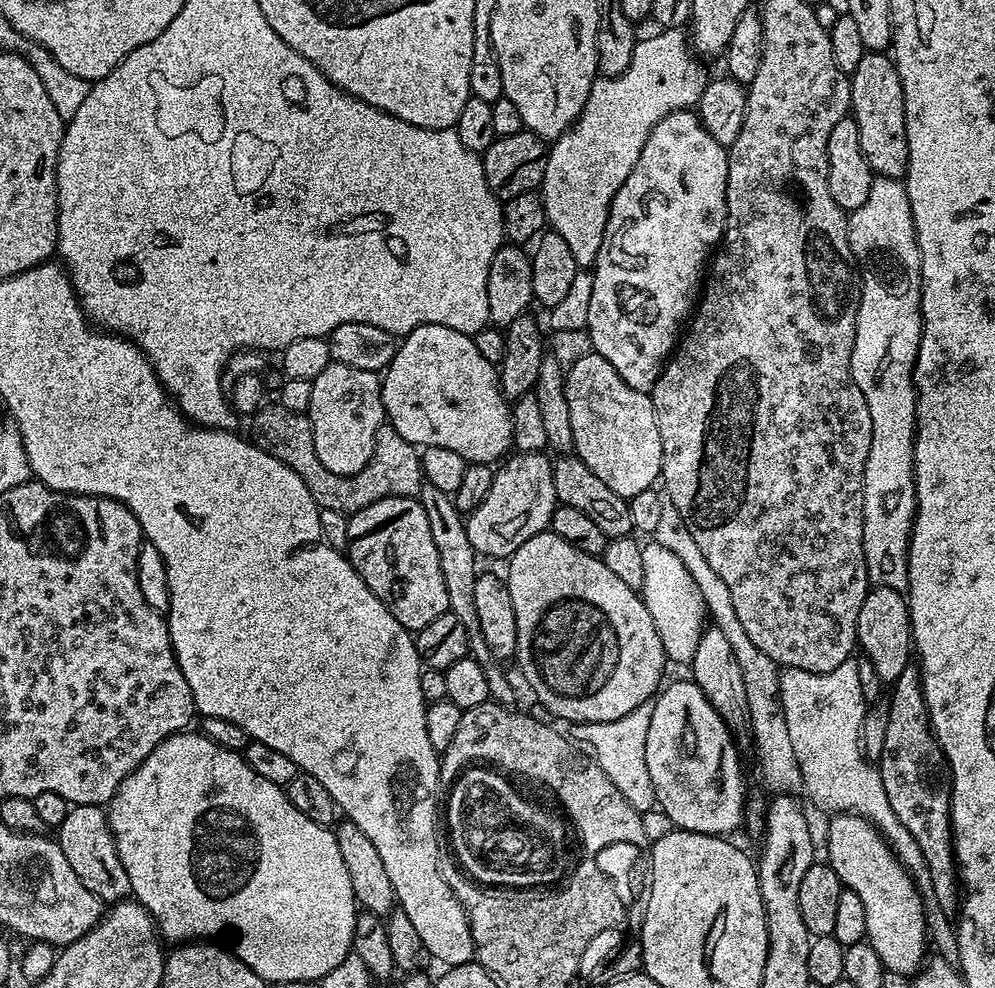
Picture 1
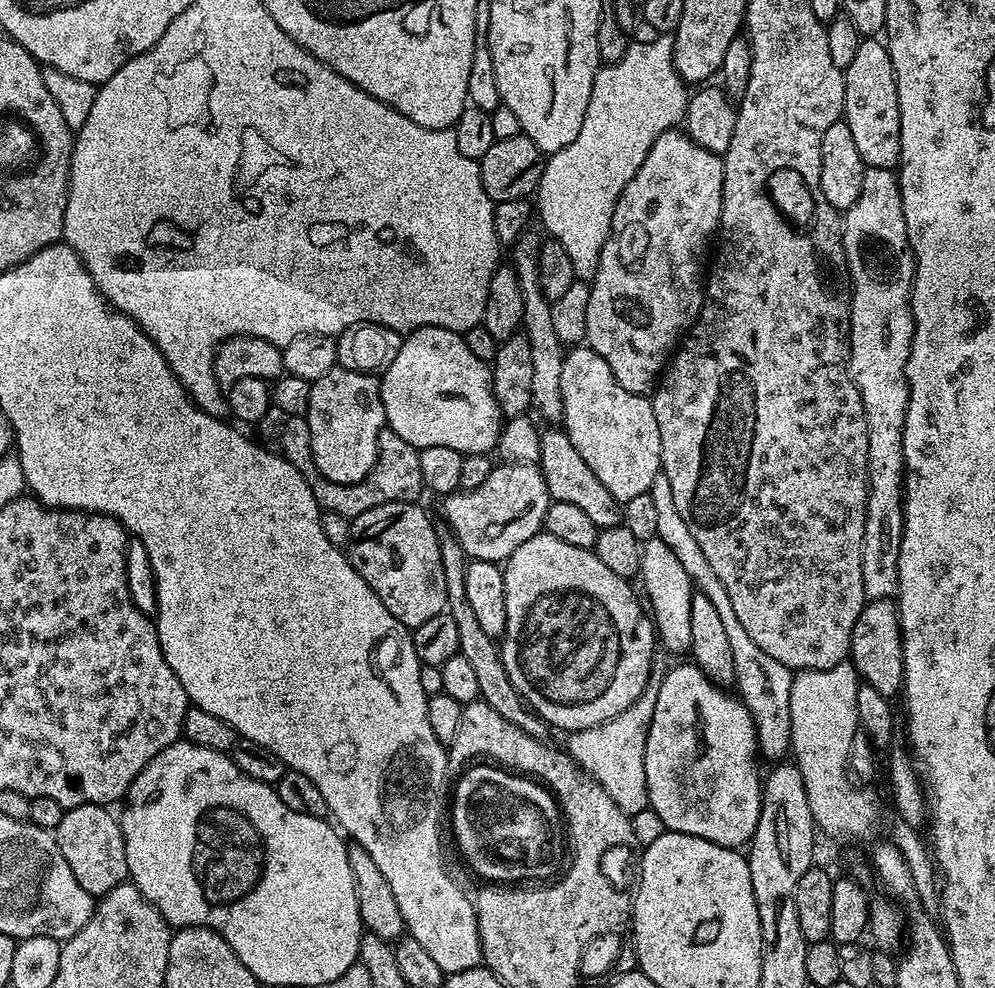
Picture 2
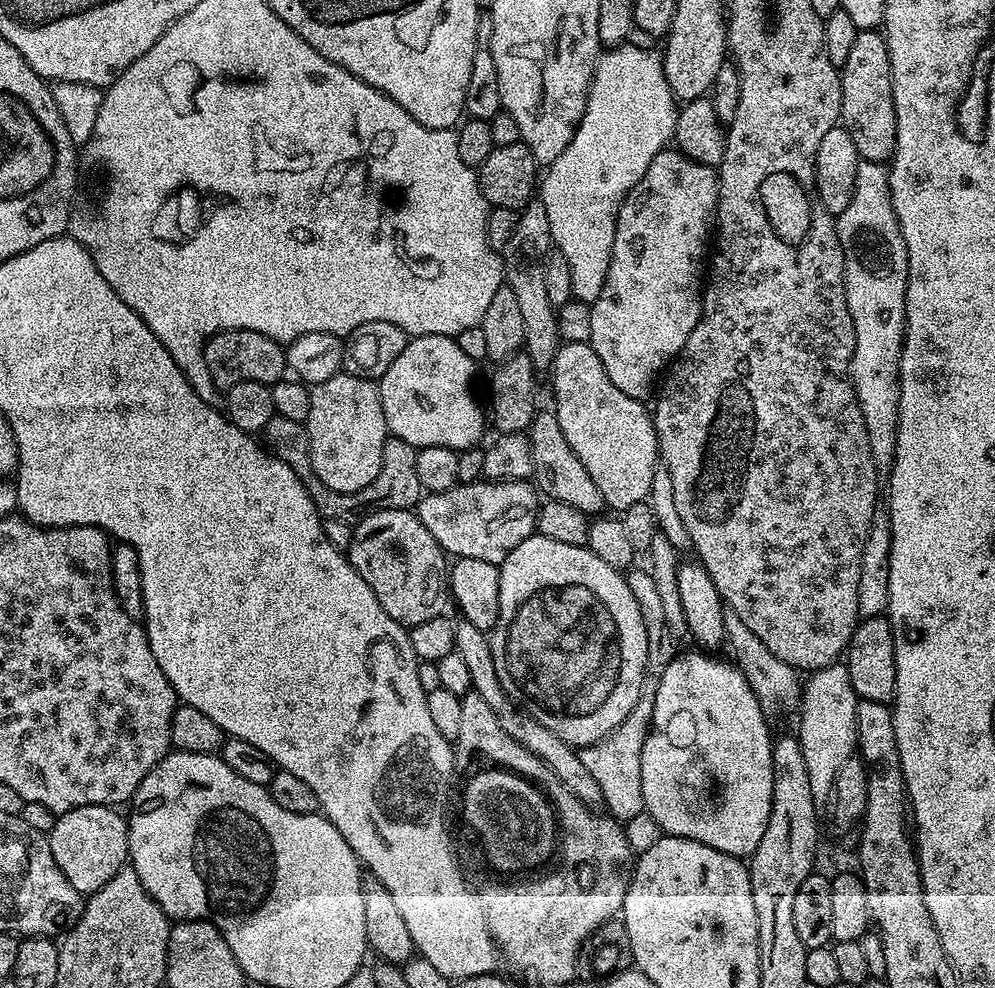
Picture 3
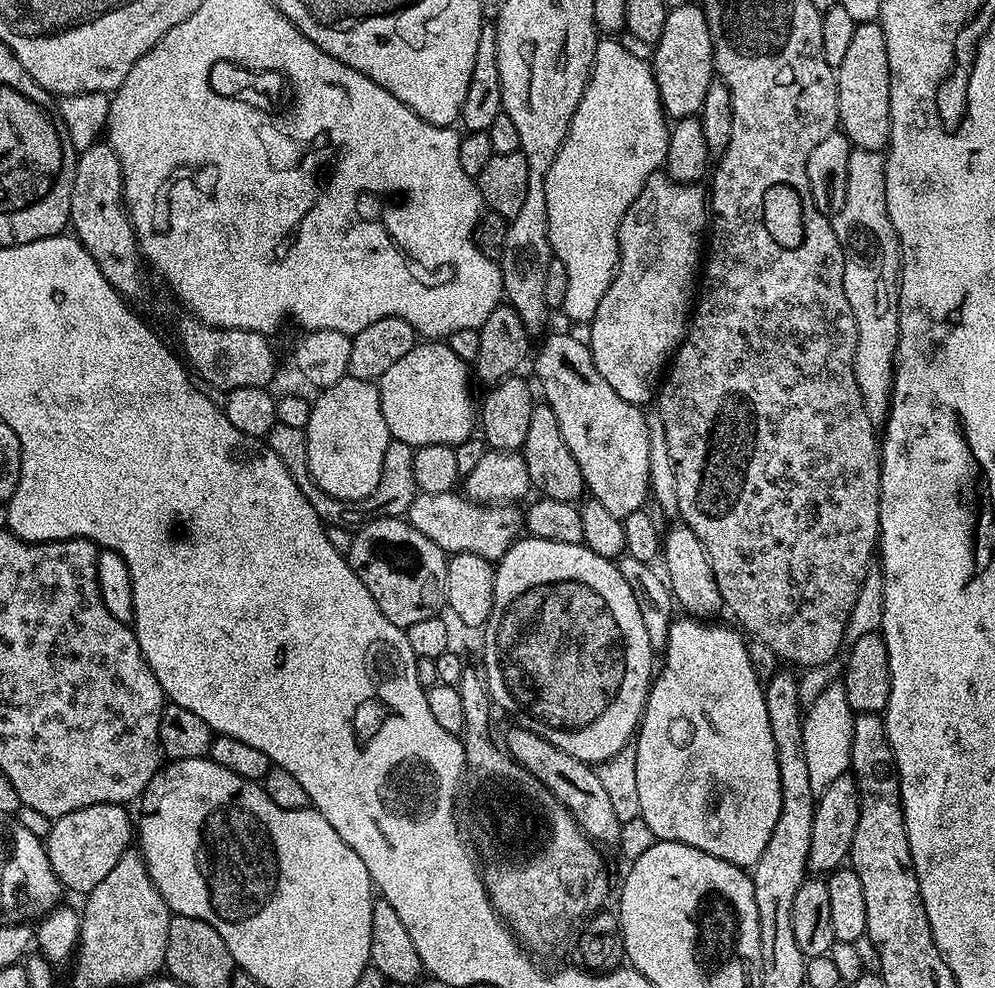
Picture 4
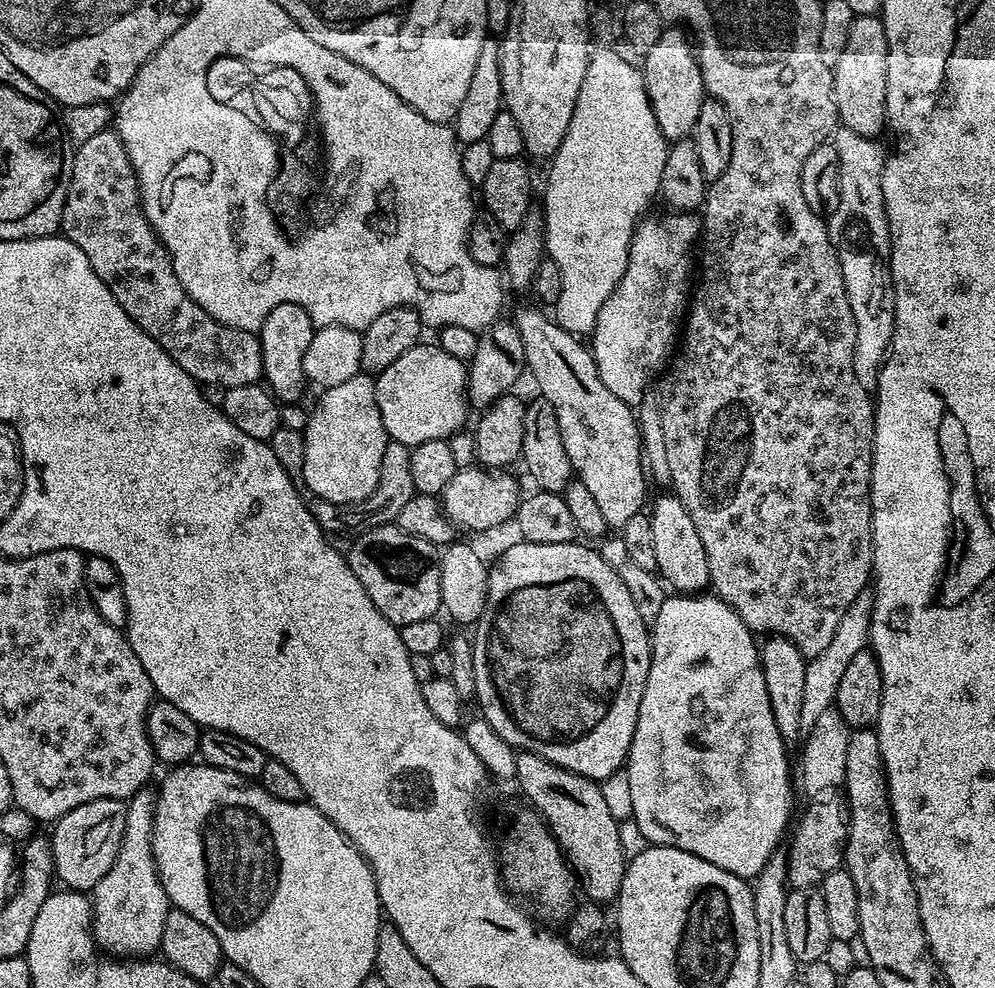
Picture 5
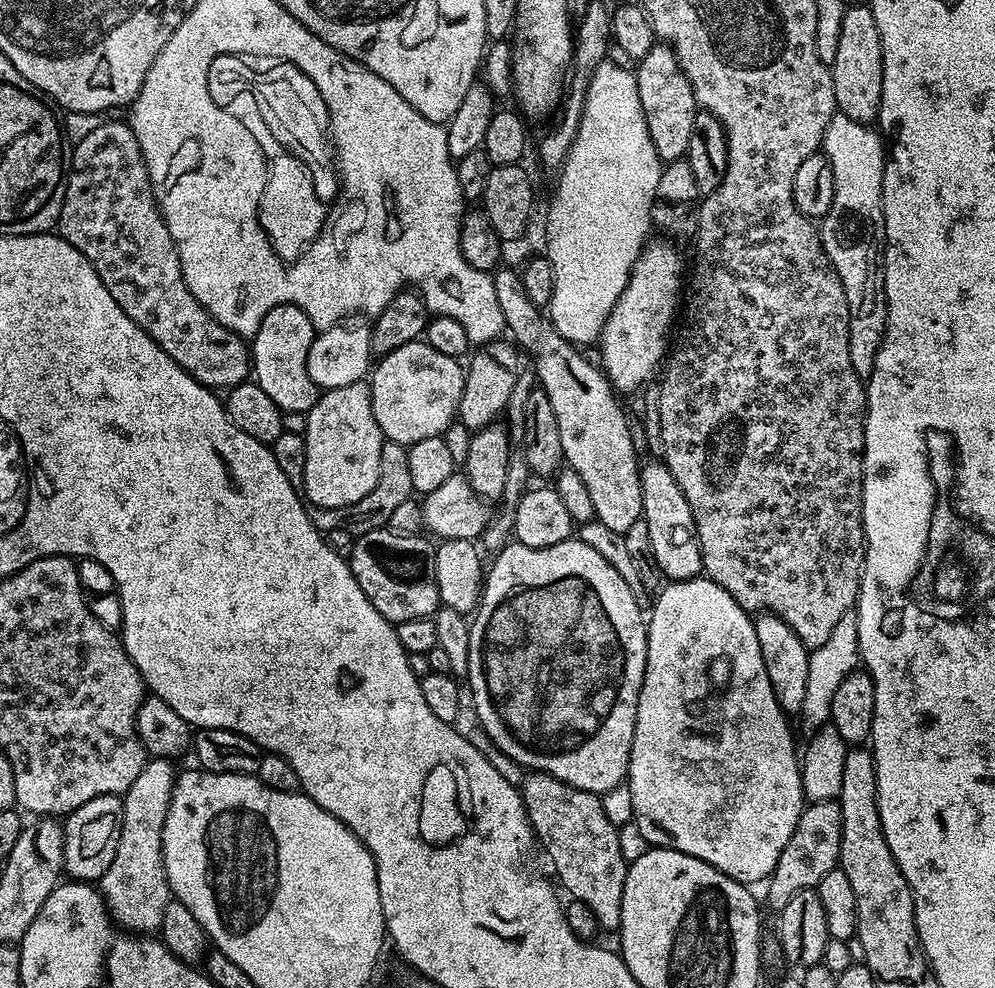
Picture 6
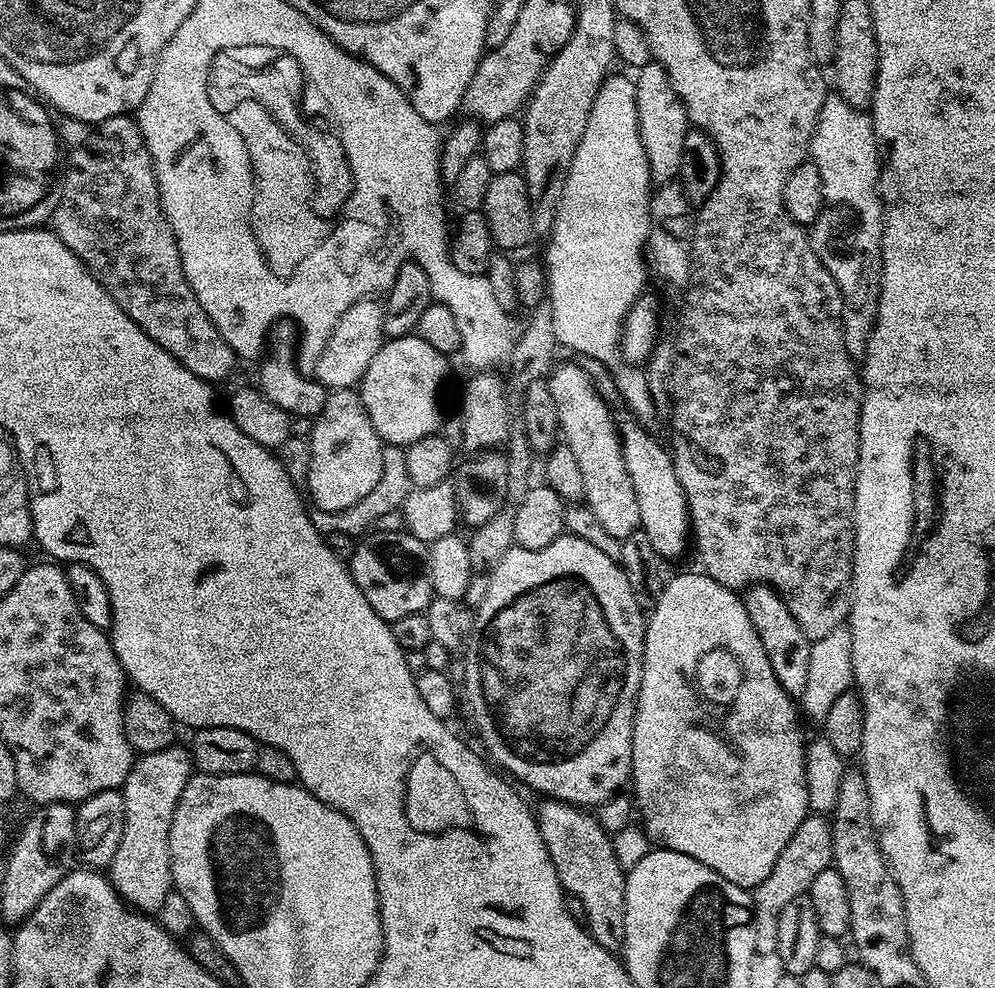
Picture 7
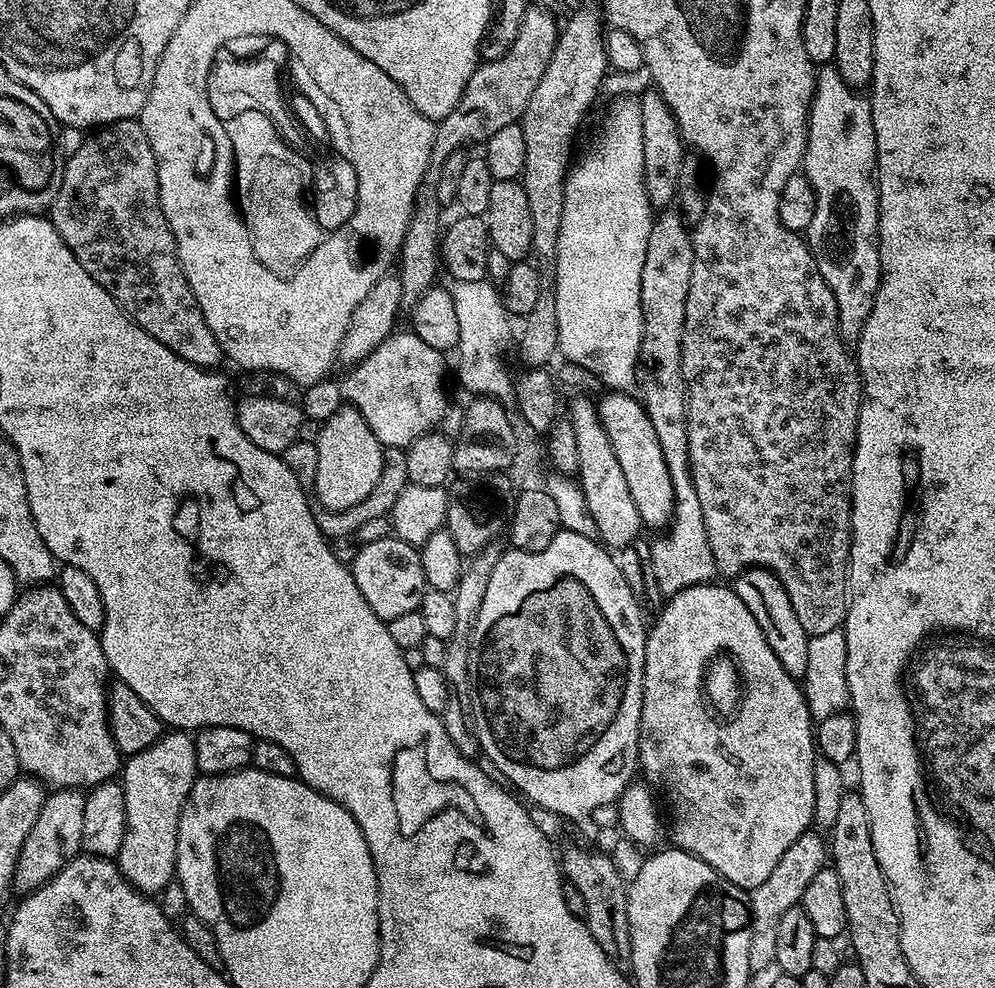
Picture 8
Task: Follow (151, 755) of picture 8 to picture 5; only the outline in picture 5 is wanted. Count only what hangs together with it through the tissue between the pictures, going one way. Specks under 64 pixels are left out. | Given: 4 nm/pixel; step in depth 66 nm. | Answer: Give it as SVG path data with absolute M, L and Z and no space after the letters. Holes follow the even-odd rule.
M145 786L136 792L126 804L126 826L122 834L122 842L118 846L118 858L114 858L114 866L106 870L106 878L98 882L90 893L92 901L92 936L96 940L97 949L103 950L112 958L148 958L157 951L162 942L162 932L166 930L166 918L170 911L168 895L158 878L158 870L154 862L152 849L152 831L154 830L154 814L156 813L156 792Z

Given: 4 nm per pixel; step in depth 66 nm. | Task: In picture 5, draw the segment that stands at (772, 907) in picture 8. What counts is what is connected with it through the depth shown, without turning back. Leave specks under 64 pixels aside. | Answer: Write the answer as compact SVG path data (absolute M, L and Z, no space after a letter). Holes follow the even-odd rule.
M839 791L824 792L815 802L808 802L804 813L800 816L800 822L795 823L794 831L791 833L792 845L786 848L788 857L788 882L792 886L819 886L834 870L841 868L844 862L844 847L848 841L848 802Z

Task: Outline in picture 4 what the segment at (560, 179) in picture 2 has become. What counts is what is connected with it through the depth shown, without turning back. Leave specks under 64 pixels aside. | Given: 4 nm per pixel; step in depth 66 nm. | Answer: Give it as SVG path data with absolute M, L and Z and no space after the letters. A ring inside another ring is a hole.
M604 38L597 43L582 102L578 102L578 110L558 150L558 158L554 158L545 176L550 247L555 259L566 266L566 302L562 312L577 324L592 321L598 302L602 302L610 282L616 277L616 267L620 264L618 230L626 210L634 198L638 198L642 186L661 171L668 159L670 124L664 114L651 63L645 57L643 60L635 56L616 40L619 39Z

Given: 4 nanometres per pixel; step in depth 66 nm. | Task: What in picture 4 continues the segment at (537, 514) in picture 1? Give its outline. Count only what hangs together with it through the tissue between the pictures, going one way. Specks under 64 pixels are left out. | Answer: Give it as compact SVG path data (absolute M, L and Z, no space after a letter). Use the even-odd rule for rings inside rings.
M417 491L414 502L410 502L406 519L418 534L426 534L434 546L438 546L445 554L469 552L482 558L496 562L508 550L509 544L517 539L522 528L522 512L516 504L485 506L468 499L459 491L446 494L426 494Z

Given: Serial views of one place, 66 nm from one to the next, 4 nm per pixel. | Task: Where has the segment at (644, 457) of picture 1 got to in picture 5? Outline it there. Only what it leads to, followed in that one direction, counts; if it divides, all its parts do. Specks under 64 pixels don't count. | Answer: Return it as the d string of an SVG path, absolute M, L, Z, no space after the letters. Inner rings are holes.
M520 308L514 315L518 334L522 334L524 363L540 387L539 395L558 414L562 446L570 454L575 479L590 490L609 529L619 530L645 507L646 464L642 459L637 413L633 405L606 390L591 347L585 341L583 344L579 335L560 327L549 313L547 316L539 312L544 310L536 308Z

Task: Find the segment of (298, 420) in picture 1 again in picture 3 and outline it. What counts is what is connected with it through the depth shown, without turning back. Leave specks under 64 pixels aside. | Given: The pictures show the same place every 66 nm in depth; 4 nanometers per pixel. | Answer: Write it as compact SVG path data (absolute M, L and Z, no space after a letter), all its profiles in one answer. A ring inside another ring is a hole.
M272 416L262 433L263 443L268 451L286 462L298 474L298 478L306 486L314 506L320 511L324 520L338 519L347 522L359 522L364 517L382 510L415 509L420 503L422 489L418 482L418 449L402 438L389 435L388 441L382 446L382 470L378 470L378 478L370 482L370 486L362 486L357 492L339 492L330 490L321 484L318 474L314 474L314 466L308 453L308 429L304 424L290 422L281 416Z

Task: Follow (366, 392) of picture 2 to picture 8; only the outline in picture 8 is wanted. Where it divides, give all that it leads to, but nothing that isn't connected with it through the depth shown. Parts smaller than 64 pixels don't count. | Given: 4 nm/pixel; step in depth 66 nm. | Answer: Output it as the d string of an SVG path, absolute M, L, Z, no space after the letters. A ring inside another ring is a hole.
M351 406L340 407L344 408L338 409L337 412L336 409L329 411L328 419L320 425L320 433L315 442L318 466L316 467L314 496L320 507L329 508L331 512L346 510L350 506L358 506L358 502L362 502L362 498L366 498L366 494L370 494L370 490L374 490L384 465L385 447L378 442L374 430L370 430L366 418L362 418L362 414L357 408Z

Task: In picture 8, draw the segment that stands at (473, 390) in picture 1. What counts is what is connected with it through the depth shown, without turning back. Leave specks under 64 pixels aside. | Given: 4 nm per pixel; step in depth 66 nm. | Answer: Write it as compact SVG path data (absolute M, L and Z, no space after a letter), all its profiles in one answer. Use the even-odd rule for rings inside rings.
M411 330L393 331L366 358L351 365L340 384L341 401L357 408L370 430L385 448L407 449L422 434L439 425L446 407L444 400L445 353L426 346Z

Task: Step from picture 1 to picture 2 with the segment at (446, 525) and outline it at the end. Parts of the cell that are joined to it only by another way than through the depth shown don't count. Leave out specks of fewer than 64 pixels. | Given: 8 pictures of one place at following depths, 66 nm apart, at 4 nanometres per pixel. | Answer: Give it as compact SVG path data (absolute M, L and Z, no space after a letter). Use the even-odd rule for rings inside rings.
M444 530L439 533L440 553L442 554L442 574L446 574L446 594L448 595L447 612L454 618L454 623L458 626L458 646L460 655L470 661L470 667L474 669L480 699L485 700L497 714L502 714L506 722L518 726L526 734L534 738L544 740L547 732L550 732L549 725L545 724L541 716L531 711L524 699L514 690L510 678L506 674L506 666L500 657L500 649L497 641L490 634L482 631L482 625L478 623L478 617L474 615L474 610L470 607L470 602L466 602L466 590L464 589L464 579L468 569L468 560L460 543L452 537L452 533Z

